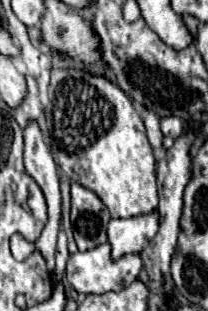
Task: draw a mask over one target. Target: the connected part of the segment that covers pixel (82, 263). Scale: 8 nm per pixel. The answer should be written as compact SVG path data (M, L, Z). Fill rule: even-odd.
M101 244L93 250L75 252L67 260L67 282L79 294L105 294L105 292L121 292L131 282L137 280L141 272L141 258L139 256L121 256L119 260L111 260L109 244Z

